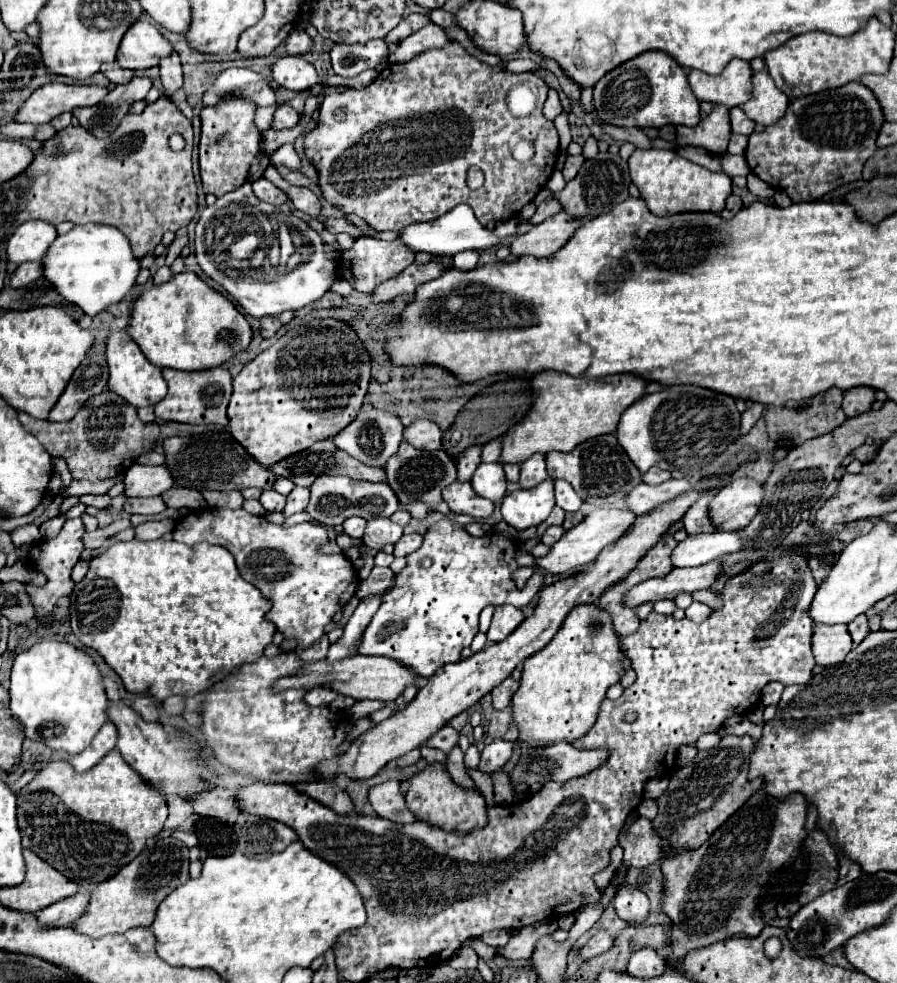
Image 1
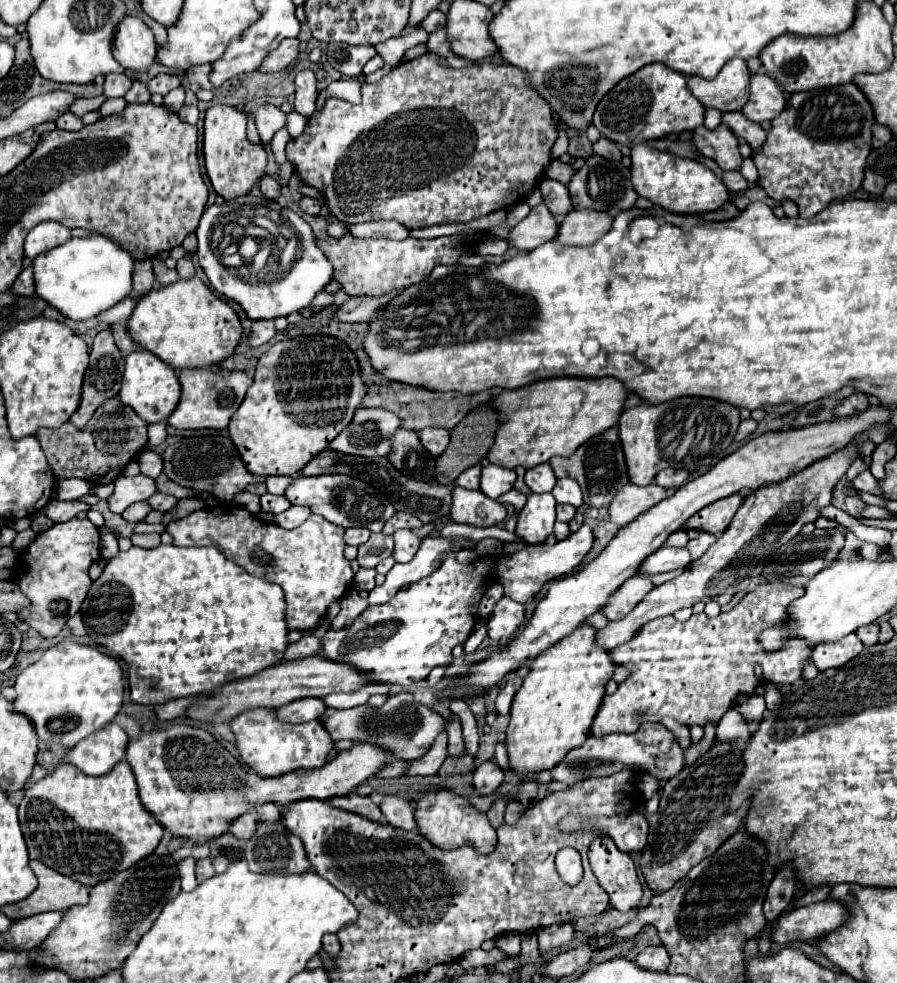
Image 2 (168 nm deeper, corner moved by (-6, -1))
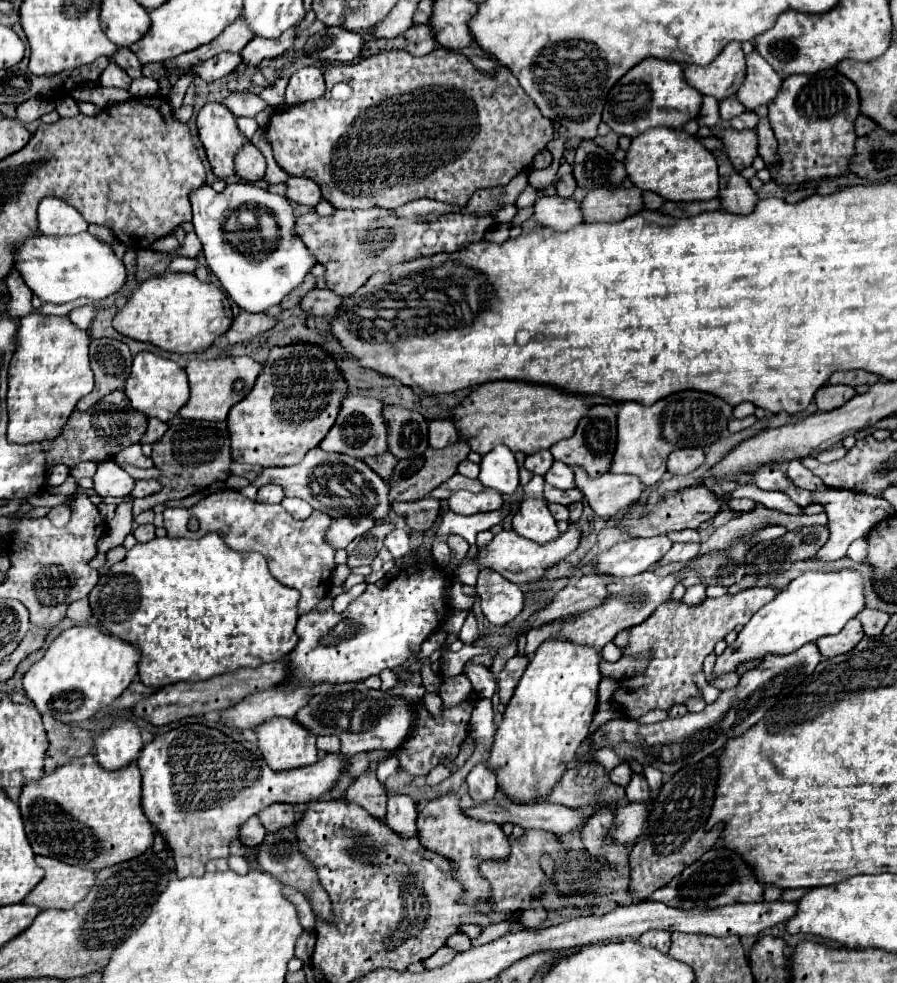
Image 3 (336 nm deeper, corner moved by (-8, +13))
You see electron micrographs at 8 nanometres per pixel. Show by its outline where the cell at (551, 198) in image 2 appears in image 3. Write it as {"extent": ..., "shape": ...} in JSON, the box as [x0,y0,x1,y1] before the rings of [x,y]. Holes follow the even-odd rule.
{"extent":[555,174,577,198],"shape":[[[571,174],[563,176],[563,178],[555,184],[555,190],[557,190],[557,194],[559,194],[561,198],[569,198],[569,196],[575,192],[575,188],[577,188],[577,184],[575,184],[575,178],[573,178]]]}

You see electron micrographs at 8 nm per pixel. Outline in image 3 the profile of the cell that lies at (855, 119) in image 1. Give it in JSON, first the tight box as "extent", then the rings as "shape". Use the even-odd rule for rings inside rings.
{"extent":[767,68,861,186],"shape":[[[835,68],[811,76],[785,78],[777,98],[769,106],[769,122],[779,142],[777,164],[767,166],[773,182],[779,186],[795,186],[825,176],[835,178],[847,174],[855,154],[855,118],[859,114],[861,100],[857,86]]]}

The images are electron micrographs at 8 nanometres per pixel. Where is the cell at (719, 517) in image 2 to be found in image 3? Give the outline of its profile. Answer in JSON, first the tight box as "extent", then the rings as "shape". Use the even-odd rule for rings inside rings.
{"extent":[621,486,723,538],"shape":[[[695,486],[695,488],[685,488],[679,492],[669,492],[665,494],[665,498],[655,506],[655,508],[633,508],[623,520],[621,526],[625,526],[625,530],[631,536],[641,536],[641,538],[649,538],[649,536],[659,536],[659,534],[667,534],[671,530],[683,530],[683,528],[697,528],[699,524],[713,520],[721,510],[723,510],[723,498],[713,494],[707,486]]]}

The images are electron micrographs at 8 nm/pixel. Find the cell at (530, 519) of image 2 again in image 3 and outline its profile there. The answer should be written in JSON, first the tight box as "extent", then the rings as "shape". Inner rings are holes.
{"extent":[513,476,559,544],"shape":[[[533,476],[533,480],[523,486],[523,500],[513,514],[513,530],[523,538],[545,544],[559,536],[555,518],[549,512],[549,504],[543,496],[545,480],[541,476]]]}

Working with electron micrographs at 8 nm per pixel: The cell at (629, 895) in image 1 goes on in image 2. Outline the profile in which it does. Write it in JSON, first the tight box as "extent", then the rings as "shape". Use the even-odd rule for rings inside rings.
{"extent":[589,836,643,912],"shape":[[[601,836],[589,846],[589,862],[611,904],[619,912],[633,912],[639,906],[643,888],[631,856],[621,852],[609,836]]]}

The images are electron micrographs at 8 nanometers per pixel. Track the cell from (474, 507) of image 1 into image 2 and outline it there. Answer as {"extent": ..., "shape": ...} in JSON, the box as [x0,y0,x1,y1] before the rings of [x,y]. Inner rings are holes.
{"extent":[449,486,505,526],"shape":[[[459,486],[455,488],[449,512],[449,518],[453,522],[471,526],[495,526],[501,524],[505,516],[505,506],[497,500],[491,500],[481,490],[465,490]]]}

